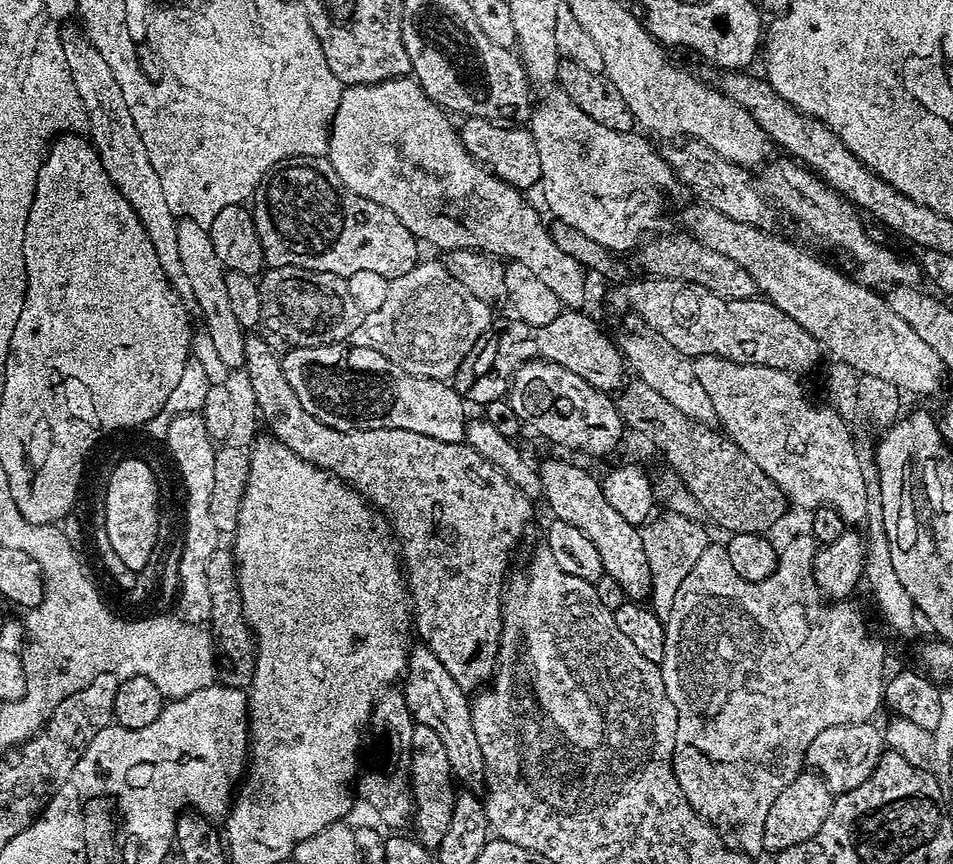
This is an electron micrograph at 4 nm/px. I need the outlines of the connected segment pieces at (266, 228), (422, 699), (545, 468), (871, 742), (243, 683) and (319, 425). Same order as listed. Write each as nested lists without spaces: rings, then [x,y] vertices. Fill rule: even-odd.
[[[296,158],[275,164],[264,173],[252,191],[250,211],[258,230],[258,242],[262,242],[264,263],[268,268],[294,266],[345,278],[350,274],[358,274],[358,270],[370,270],[373,274],[395,278],[416,267],[418,241],[410,230],[406,230],[406,226],[402,226],[399,218],[390,214],[390,210],[378,206],[378,202],[370,202],[370,198],[341,190],[327,175],[324,177],[318,169],[308,164],[311,163]]]
[[[426,646],[413,647],[408,653],[408,671],[406,679],[403,681],[402,695],[406,706],[412,712],[412,718],[417,724],[430,726],[430,730],[438,733],[438,738],[446,746],[446,758],[450,758],[450,770],[457,781],[460,780],[467,791],[473,793],[483,793],[484,787],[484,759],[482,758],[482,746],[478,746],[478,737],[474,734],[474,722],[472,721],[472,706],[470,703],[469,693],[464,691],[454,678],[450,678],[450,673],[446,671],[446,666],[434,658],[434,654]]]
[[[544,460],[539,461],[538,471],[542,500],[548,503],[549,510],[553,512],[551,515],[562,522],[570,522],[570,526],[578,526],[578,530],[582,530],[582,534],[586,534],[586,538],[590,538],[590,542],[594,542],[594,546],[598,546],[604,575],[618,578],[625,597],[629,601],[643,601],[651,593],[652,575],[650,574],[650,566],[646,562],[646,550],[642,546],[641,529],[635,524],[626,522],[626,518],[622,518],[612,509],[610,502],[606,502],[603,483],[597,477],[595,480],[586,469],[579,468],[576,464],[567,464],[564,460]]]
[[[865,722],[830,726],[830,730],[822,730],[822,734],[818,734],[818,738],[814,738],[814,742],[810,742],[810,746],[804,751],[805,765],[824,779],[824,785],[833,794],[849,792],[862,786],[862,782],[870,778],[874,766],[884,755],[884,733],[874,725],[875,723]]]
[[[220,550],[212,556],[205,570],[207,585],[212,592],[213,612],[210,621],[212,639],[218,649],[218,680],[227,688],[251,689],[256,669],[256,638],[240,607],[238,569],[231,551]]]
[[[256,334],[247,335],[244,339],[244,369],[250,376],[251,385],[256,398],[259,417],[267,424],[267,431],[276,440],[287,444],[288,448],[295,453],[300,453],[304,461],[316,465],[326,472],[332,471],[332,466],[338,466],[338,433],[318,419],[313,419],[298,401],[297,394],[286,382],[282,372],[280,359],[274,354],[269,344]],[[288,428],[304,428],[304,436],[288,437]]]

